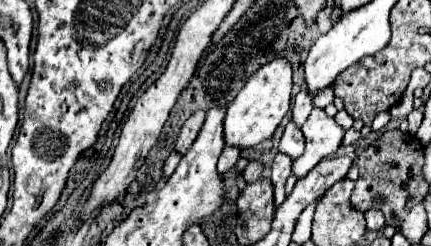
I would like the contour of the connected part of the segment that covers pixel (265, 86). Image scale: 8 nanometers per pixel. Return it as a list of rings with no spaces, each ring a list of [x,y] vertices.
[[[286,58],[272,60],[270,64],[258,68],[258,72],[254,72],[254,76],[246,80],[242,92],[238,92],[238,96],[228,104],[228,112],[224,118],[226,144],[248,148],[270,138],[290,108],[290,90],[292,90],[292,64]]]

